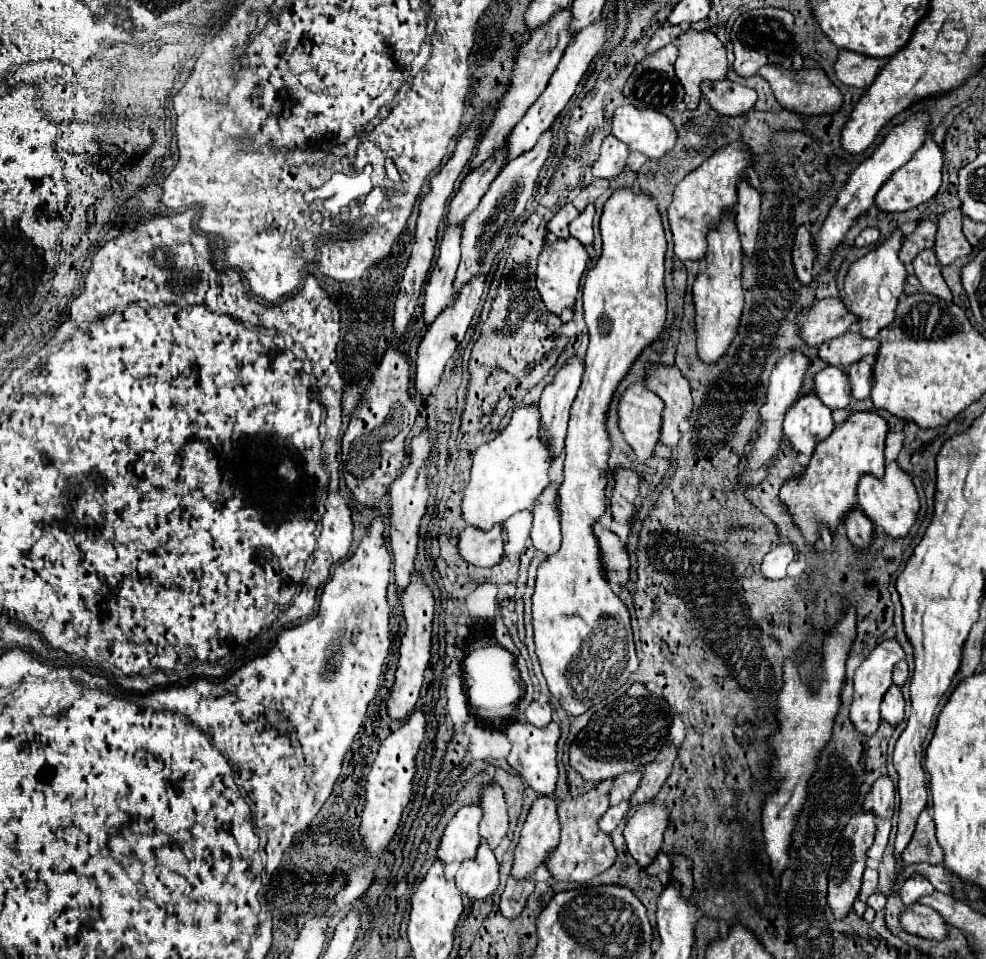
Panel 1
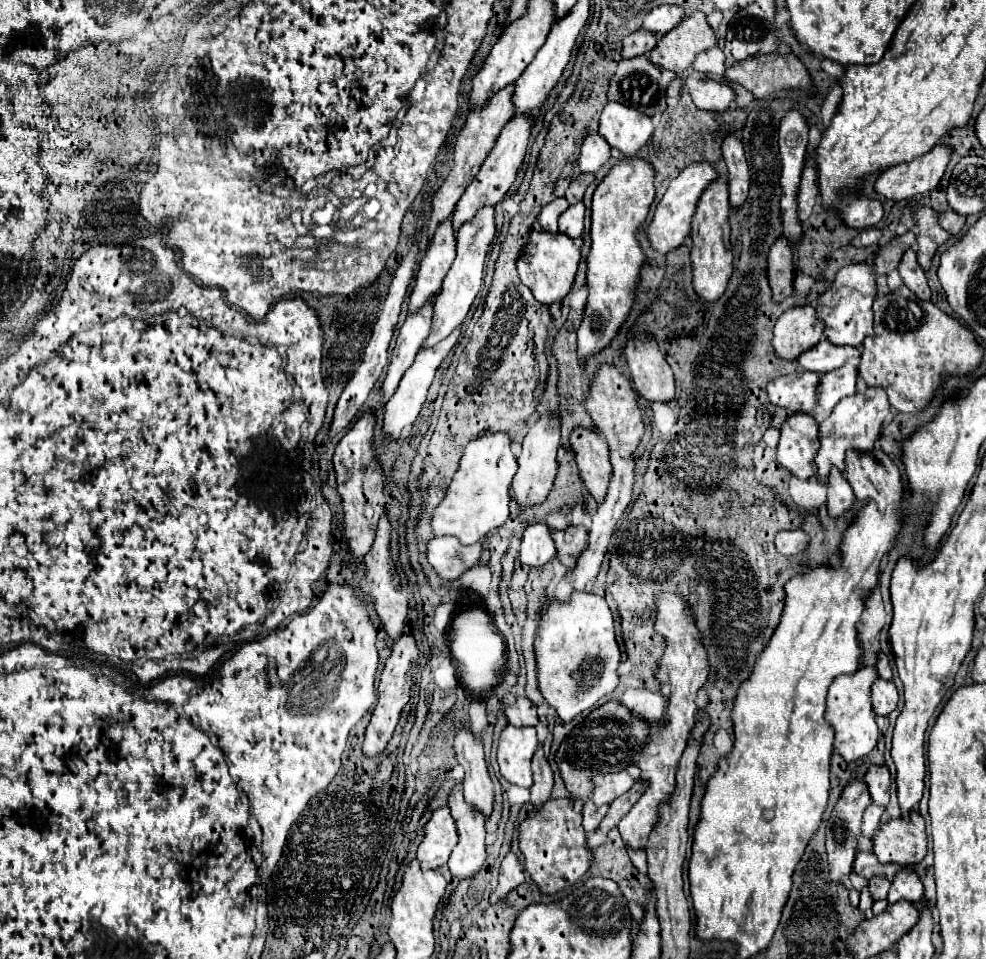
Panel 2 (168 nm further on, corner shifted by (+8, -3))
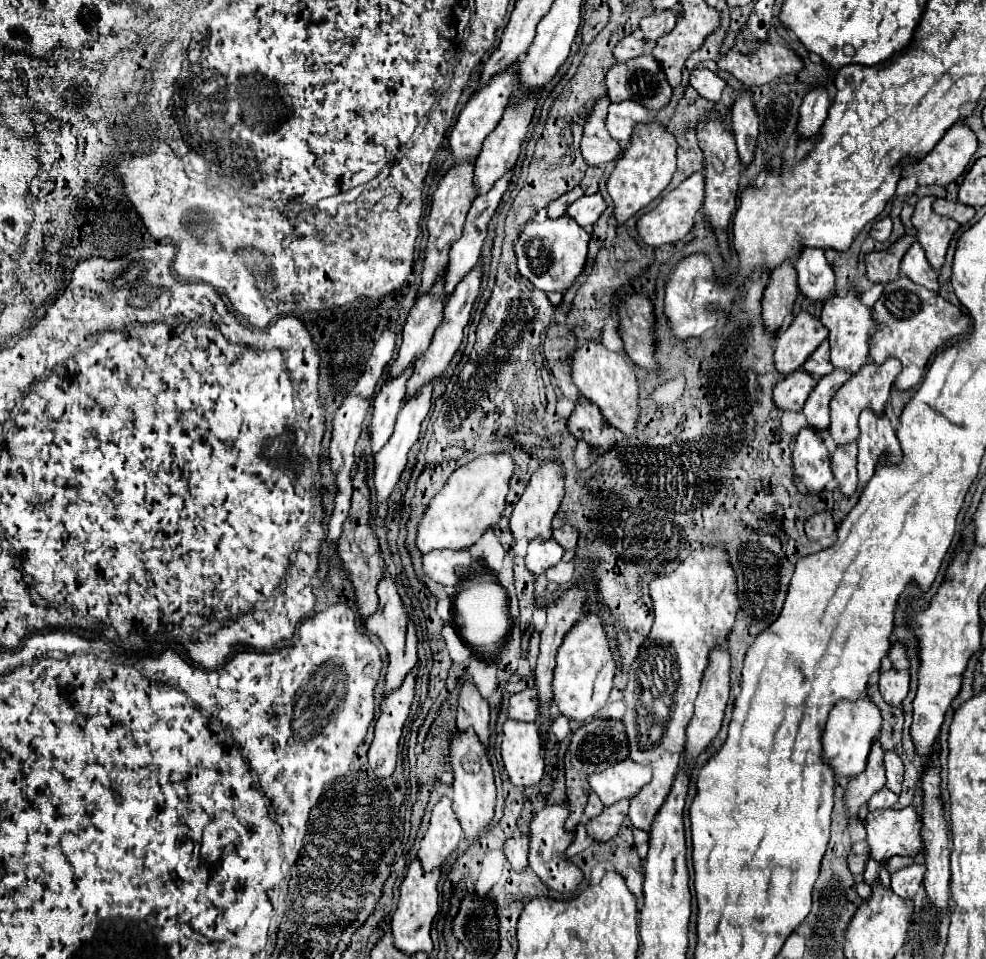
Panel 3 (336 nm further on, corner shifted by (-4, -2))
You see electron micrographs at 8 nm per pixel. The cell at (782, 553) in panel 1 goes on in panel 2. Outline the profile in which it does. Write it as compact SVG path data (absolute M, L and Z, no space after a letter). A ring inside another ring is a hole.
M801 528L797 530L781 530L775 538L775 546L777 546L777 552L779 554L785 554L785 556L793 556L793 554L799 554L807 548L809 544L809 534L803 532Z

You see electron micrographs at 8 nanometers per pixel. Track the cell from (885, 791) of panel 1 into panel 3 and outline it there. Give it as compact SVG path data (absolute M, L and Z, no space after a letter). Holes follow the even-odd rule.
M893 751L885 753L885 771L887 771L887 789L893 789L893 793L901 793L901 781L903 781L903 763L899 755Z

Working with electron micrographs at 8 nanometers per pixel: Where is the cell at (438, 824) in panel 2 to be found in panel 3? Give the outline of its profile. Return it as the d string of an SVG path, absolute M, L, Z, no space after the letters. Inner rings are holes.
M443 797L431 813L429 829L421 841L419 859L425 871L441 867L463 839L463 829L451 809L451 799Z

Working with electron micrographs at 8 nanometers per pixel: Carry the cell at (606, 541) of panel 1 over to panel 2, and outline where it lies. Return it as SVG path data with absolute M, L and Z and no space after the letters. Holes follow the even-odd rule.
M569 526L567 530L553 532L553 542L557 546L557 558L563 566L571 568L581 550L587 546L587 528L585 526Z

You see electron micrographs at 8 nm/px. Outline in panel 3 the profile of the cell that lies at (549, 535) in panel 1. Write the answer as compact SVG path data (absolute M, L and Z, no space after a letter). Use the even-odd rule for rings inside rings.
M535 537L533 541L529 541L529 551L525 557L525 565L533 575L541 575L545 573L549 567L557 565L563 557L561 545L557 545L557 541L553 541L553 537L541 541L541 537Z

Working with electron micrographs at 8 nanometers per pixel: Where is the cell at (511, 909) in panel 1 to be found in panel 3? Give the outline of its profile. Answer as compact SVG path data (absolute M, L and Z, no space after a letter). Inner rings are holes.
M525 835L509 839L505 843L503 851L505 851L505 855L507 855L507 859L515 871L527 869L527 865L529 865L529 859L527 859L529 857L529 839Z

